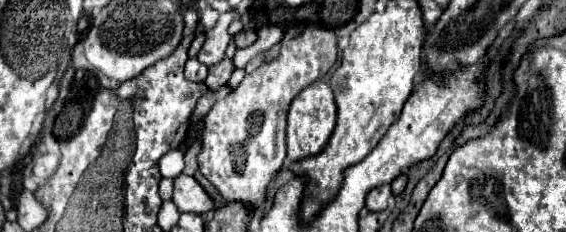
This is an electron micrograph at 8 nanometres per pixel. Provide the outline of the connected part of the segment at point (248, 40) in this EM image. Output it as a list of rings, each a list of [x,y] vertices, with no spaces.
[[[243,28],[237,36],[233,36],[233,42],[235,42],[237,48],[247,48],[247,46],[251,46],[255,40],[257,40],[257,32],[255,32],[255,30],[245,30],[245,28]]]

